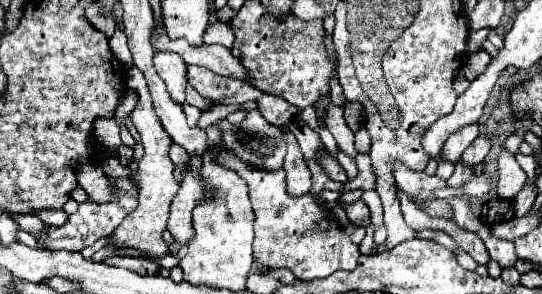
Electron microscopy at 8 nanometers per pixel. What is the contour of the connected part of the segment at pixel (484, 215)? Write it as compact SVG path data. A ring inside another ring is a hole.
M493 198L489 202L483 204L481 210L481 220L489 226L497 224L497 222L505 222L513 218L513 200L507 198Z

